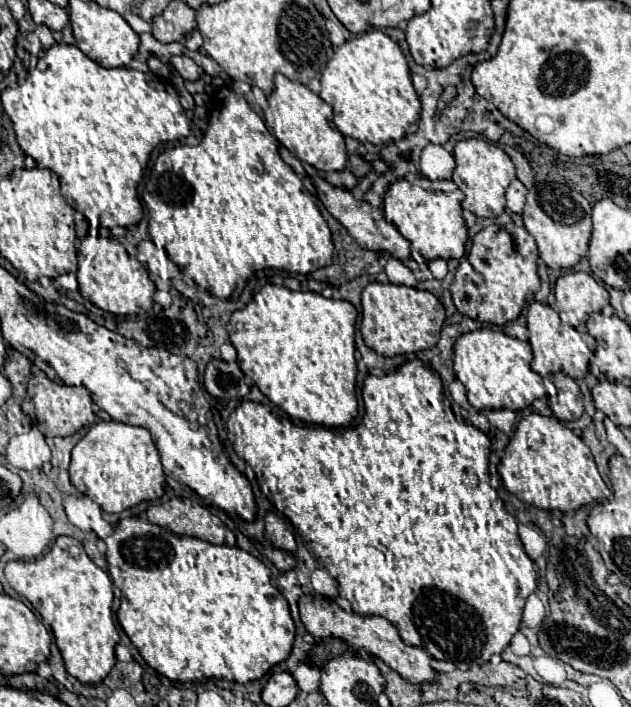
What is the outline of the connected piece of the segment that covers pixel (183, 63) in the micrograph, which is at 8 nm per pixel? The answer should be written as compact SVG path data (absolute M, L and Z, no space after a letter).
M171 56L171 64L183 76L183 80L199 80L203 76L203 68L197 66L189 56Z

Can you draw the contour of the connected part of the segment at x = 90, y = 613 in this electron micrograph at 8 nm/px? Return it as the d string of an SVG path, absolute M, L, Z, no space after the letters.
M59 536L51 550L35 560L7 562L5 576L11 588L27 598L51 626L67 672L81 684L99 684L115 666L115 644L119 642L111 612L113 582L85 554L81 542Z

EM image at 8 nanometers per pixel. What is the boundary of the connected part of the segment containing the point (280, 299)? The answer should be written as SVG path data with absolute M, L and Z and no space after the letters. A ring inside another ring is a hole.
M265 284L243 310L233 312L233 316L229 320L229 338L231 338L231 344L237 350L237 360L239 360L239 366L243 370L243 374L249 376L255 382L255 386L273 404L277 404L281 410L285 410L293 420L301 420L301 422L307 422L307 424L319 424L319 426L335 428L335 426L349 424L357 416L357 394L355 394L355 376L357 376L357 362L355 362L355 314L357 314L355 306L349 304L349 302L345 302L345 300L325 298L325 296L321 296L317 292L291 292L285 286Z

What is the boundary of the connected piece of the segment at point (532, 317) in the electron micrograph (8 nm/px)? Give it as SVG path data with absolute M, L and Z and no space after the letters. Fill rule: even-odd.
M539 302L529 304L527 328L529 328L529 344L533 346L531 368L539 376L551 376L551 374L563 372L565 376L569 376L573 380L577 380L577 378L581 380L589 372L590 360L593 357L593 350L588 345L595 345L596 341L587 333L585 324L581 324L579 328L573 328L559 320L555 303L547 305L549 304L539 304Z

